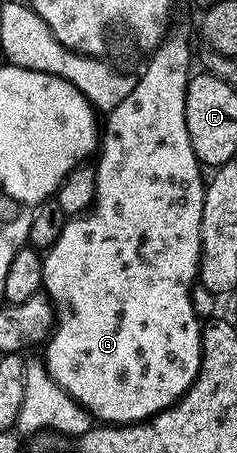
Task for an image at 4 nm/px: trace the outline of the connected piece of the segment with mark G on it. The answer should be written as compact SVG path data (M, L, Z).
M174 23L170 27L169 31L165 34L165 39L162 40L159 47L153 49L148 53L147 59L149 60L145 64L145 69L141 72L141 77L138 75L133 81L133 89L131 94L127 94L127 98L123 98L123 102L119 102L119 106L115 106L115 110L111 110L107 113L103 120L103 131L99 136L99 151L96 153L95 161L95 198L93 199L91 207L72 217L66 219L61 233L50 248L44 253L41 265L43 266L43 278L41 279L43 285L43 291L48 296L50 302L53 303L53 310L55 313L55 323L52 332L49 334L49 339L45 341L43 345L43 363L45 368L49 372L49 376L53 379L59 387L66 392L67 395L77 404L80 404L82 408L89 411L90 417L94 421L101 424L140 424L143 420L149 420L155 414L159 414L165 408L169 408L174 402L181 399L188 388L190 388L195 382L195 378L199 374L199 366L201 365L201 333L203 331L202 321L197 321L197 308L193 305L193 284L198 283L199 277L197 271L201 265L201 223L203 222L203 202L205 201L205 185L206 181L201 180L201 172L203 172L202 165L197 162L197 155L195 150L191 150L191 138L187 134L187 118L185 117L185 107L187 106L187 86L189 85L189 78L191 75L191 69L189 69L189 63L193 60L193 52L189 49L189 28L185 24Z

